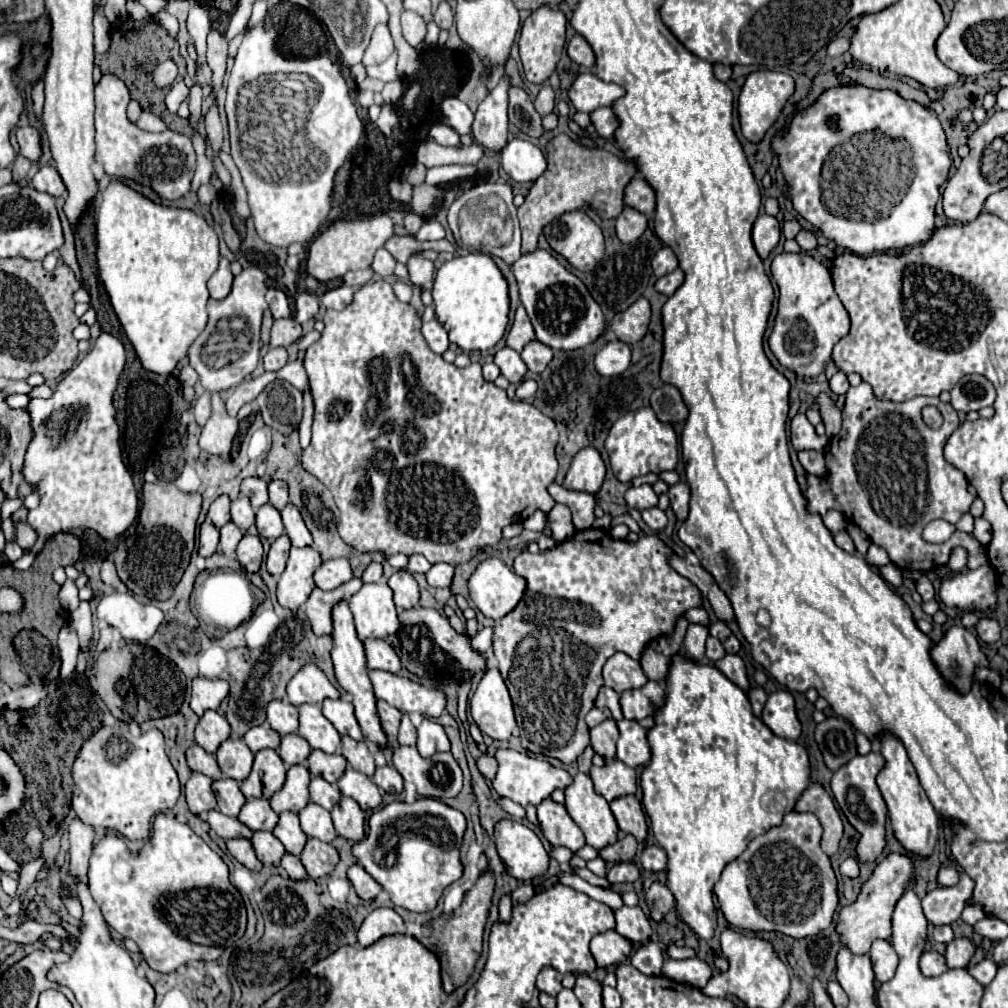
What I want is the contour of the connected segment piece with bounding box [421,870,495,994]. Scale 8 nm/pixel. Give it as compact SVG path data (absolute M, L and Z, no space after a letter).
M487 870L479 876L477 884L471 888L471 892L465 896L463 904L453 912L451 918L443 920L435 920L433 926L433 934L425 940L421 940L421 944L431 950L441 964L441 982L443 982L443 990L447 994L451 994L457 986L463 986L469 976L475 970L475 964L481 956L481 948L483 948L483 932L485 932L485 924L489 918L489 908L491 908L491 898L493 898L493 886L495 886L495 878L493 874Z

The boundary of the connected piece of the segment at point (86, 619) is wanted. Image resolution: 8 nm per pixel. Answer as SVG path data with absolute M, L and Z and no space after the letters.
M81 602L79 608L75 612L71 612L71 618L69 618L69 624L71 628L79 634L79 640L81 640L81 648L91 652L93 646L89 644L89 638L93 636L93 624L91 624L91 610L89 610L89 602Z

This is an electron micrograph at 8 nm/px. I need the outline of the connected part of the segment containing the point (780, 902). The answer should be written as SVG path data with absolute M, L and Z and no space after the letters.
M787 812L781 826L753 838L745 852L729 862L713 892L719 910L733 928L751 932L781 932L791 938L815 936L827 930L839 906L837 878L821 848L821 822L811 812Z

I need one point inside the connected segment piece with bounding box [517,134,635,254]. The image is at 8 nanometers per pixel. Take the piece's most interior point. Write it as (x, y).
(580, 176)

